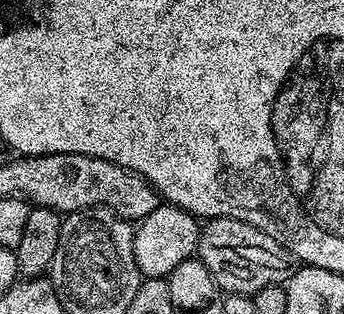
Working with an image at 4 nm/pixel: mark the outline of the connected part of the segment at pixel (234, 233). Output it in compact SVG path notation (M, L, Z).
M228 216L209 219L201 227L196 256L210 270L221 293L252 296L271 284L284 284L290 275L287 250L262 230Z

